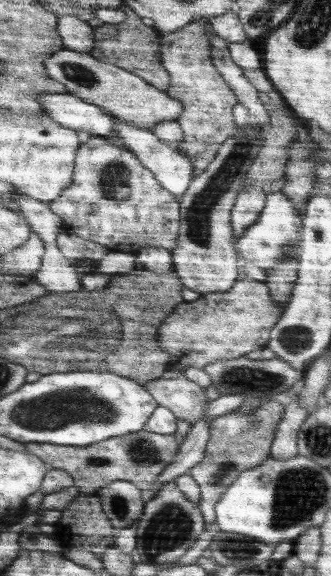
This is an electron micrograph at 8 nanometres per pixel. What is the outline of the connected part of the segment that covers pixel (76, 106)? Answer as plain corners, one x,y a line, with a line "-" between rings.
45,93
38,96
38,103
42,104
42,110
52,121
63,127
111,138
115,143
120,143
113,129
115,125
112,124
113,119
119,118
112,116
104,108
69,93

